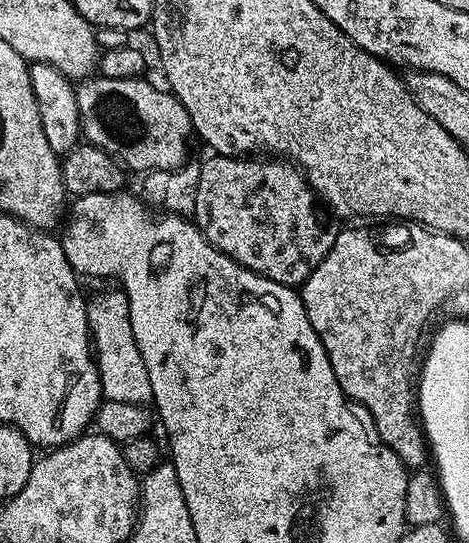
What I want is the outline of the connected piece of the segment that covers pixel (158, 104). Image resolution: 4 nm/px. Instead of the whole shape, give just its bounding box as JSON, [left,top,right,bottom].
[76,75,194,175]

